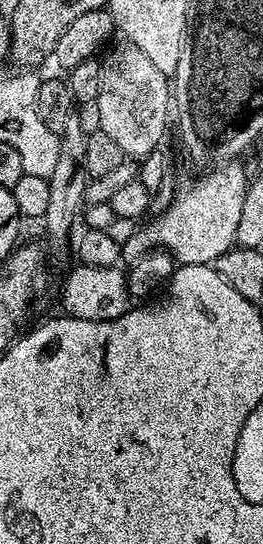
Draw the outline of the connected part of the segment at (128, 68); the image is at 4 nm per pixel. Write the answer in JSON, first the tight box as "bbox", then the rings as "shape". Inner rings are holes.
{"bbox":[97,40,171,158],"shape":[[[128,40],[122,43],[100,61],[101,94],[97,98],[100,131],[117,142],[124,155],[144,158],[162,145],[160,142],[167,128],[167,112],[171,110],[171,84],[140,47]]]}

